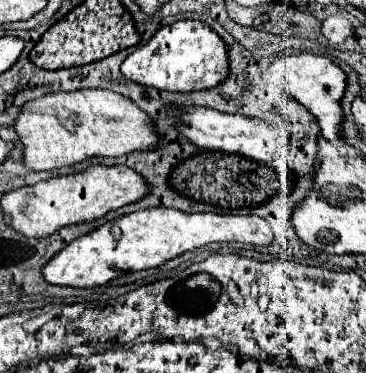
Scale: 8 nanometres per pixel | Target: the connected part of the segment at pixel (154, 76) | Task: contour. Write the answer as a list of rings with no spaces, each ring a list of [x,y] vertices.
[[[182,19],[160,27],[150,41],[130,53],[122,63],[122,75],[134,83],[166,91],[200,91],[222,83],[228,73],[228,51],[224,41],[206,23]]]

